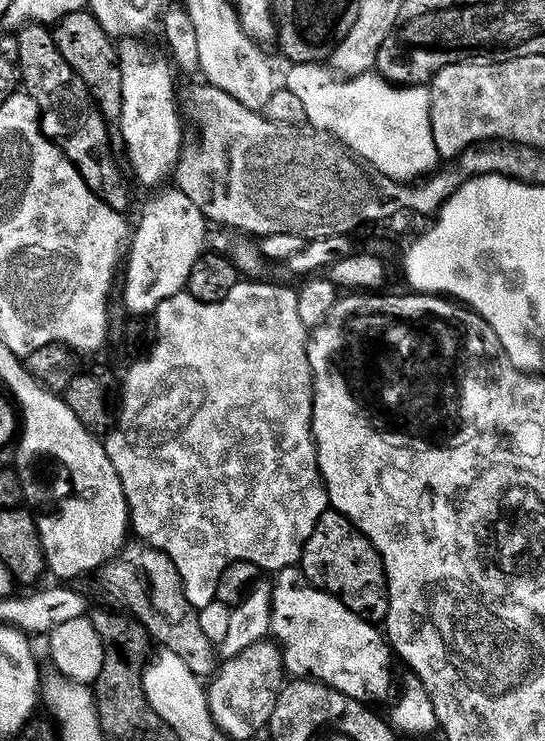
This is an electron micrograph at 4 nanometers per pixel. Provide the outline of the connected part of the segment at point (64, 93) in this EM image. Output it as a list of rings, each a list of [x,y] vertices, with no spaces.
[[[29,22],[15,36],[14,63],[18,69],[18,80],[23,91],[34,98],[38,106],[40,130],[44,137],[51,140],[75,166],[98,199],[118,213],[127,213],[128,184],[112,157],[112,140],[108,137],[110,124],[98,110],[86,82],[82,82],[82,78],[74,72],[74,66],[58,54],[58,46],[54,46],[52,33],[45,25]]]

